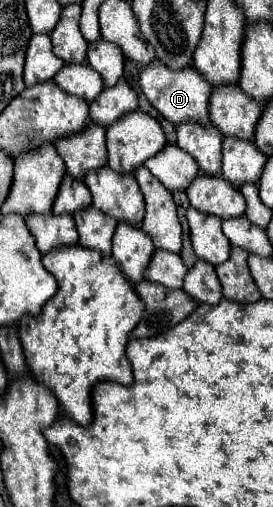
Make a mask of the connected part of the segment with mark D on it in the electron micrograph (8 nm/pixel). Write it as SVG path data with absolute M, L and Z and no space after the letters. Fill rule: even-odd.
M152 61L152 65L144 65L144 69L140 71L140 87L146 93L148 101L158 109L160 115L164 115L170 123L180 125L180 123L200 123L200 125L208 125L208 99L210 99L210 91L212 85L208 85L208 81L200 81L200 75L196 73L196 69L192 69L192 65L188 65L188 69L168 69L166 65L160 65L160 61Z

